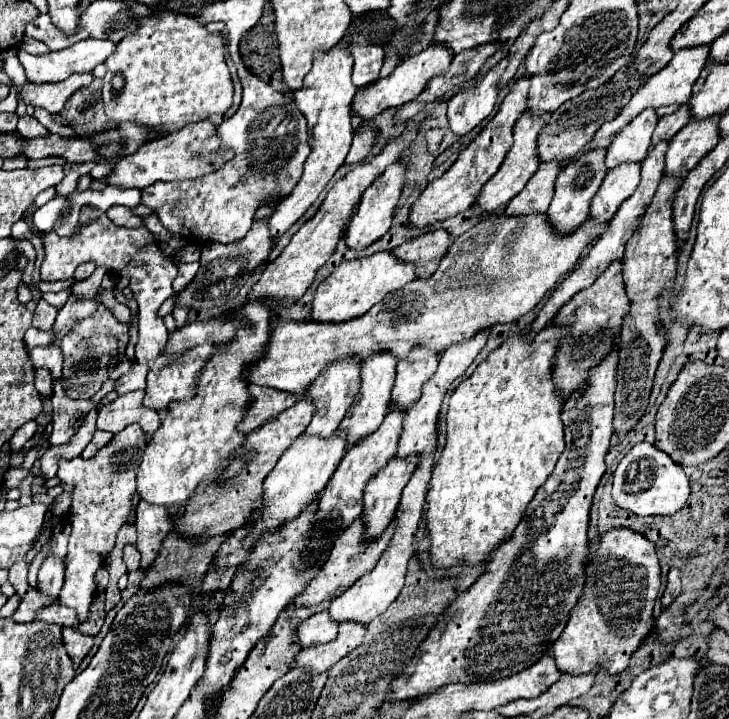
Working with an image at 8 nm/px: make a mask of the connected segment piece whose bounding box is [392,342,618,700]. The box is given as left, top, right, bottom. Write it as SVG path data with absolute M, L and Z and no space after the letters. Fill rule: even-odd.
M614 342L606 358L588 372L588 378L572 392L564 402L562 422L566 436L566 450L562 452L554 472L538 488L534 500L528 504L524 518L512 532L510 540L502 542L488 562L484 574L474 582L474 586L460 594L452 606L440 616L440 622L422 642L418 654L414 654L408 668L392 684L392 700L406 700L416 696L426 696L438 688L454 682L484 682L512 676L524 666L530 666L548 652L548 646L564 630L568 610L576 604L584 584L584 564L586 564L586 528L588 510L592 494L606 470L604 454L610 448L612 416L614 416L614 390L616 390L616 366L618 366L618 346Z

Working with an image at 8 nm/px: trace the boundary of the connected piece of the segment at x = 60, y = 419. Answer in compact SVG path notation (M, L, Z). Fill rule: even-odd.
M62 378L54 380L54 396L52 396L52 424L54 432L50 434L50 444L66 444L74 434L74 428L82 422L82 416L90 410L97 410L99 403L89 400L73 400L66 396Z

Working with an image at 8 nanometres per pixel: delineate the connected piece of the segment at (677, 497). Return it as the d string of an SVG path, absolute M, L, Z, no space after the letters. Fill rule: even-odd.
M648 442L632 446L632 450L620 460L614 472L614 482L612 482L614 502L620 508L638 516L674 514L686 504L688 494L690 494L690 484L682 466L676 464L666 452L658 450L654 444Z

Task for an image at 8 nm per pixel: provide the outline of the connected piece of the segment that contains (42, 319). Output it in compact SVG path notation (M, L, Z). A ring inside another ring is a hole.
M40 300L38 306L36 306L36 310L34 310L34 320L32 320L32 324L34 324L38 330L50 330L50 328L52 328L52 322L56 320L56 314L58 314L58 310L56 310L54 306L50 306L50 304L46 304L44 300Z

